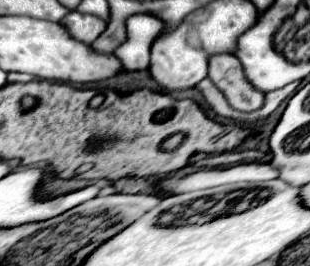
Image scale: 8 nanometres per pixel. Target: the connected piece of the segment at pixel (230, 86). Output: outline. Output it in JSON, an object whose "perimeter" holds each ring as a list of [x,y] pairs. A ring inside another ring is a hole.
{"perimeter":[[[215,55],[209,63],[209,79],[225,93],[231,107],[239,111],[255,111],[263,105],[263,93],[255,91],[243,75],[243,65],[235,55]]]}

